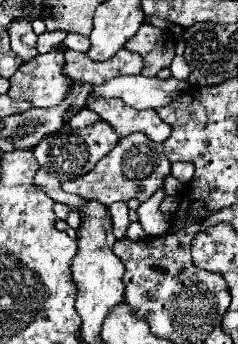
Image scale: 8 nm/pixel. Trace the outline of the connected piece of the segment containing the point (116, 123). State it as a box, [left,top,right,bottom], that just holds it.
[89,100,171,142]

